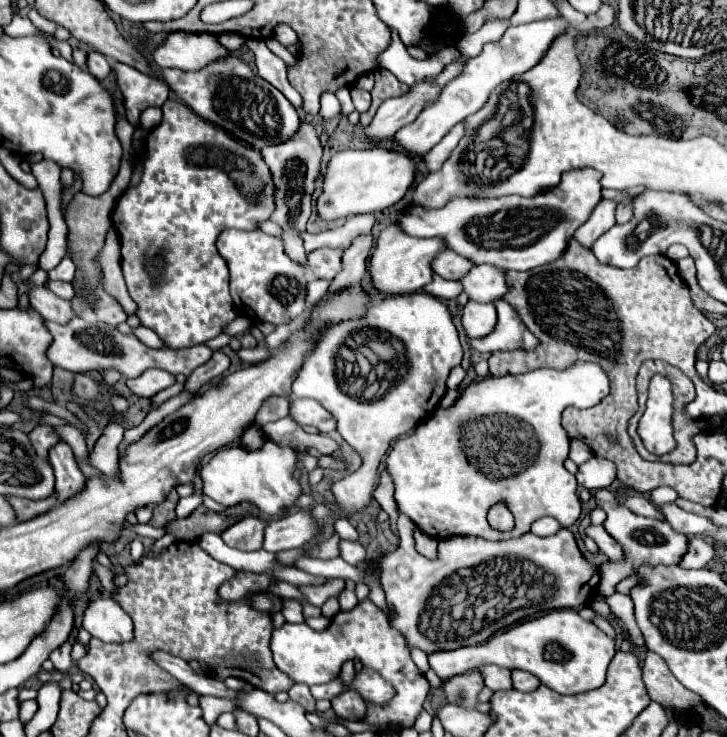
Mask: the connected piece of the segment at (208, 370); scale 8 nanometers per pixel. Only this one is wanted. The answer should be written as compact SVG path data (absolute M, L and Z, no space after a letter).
M216 350L206 364L202 364L200 368L196 368L188 376L188 380L184 384L184 390L190 392L190 394L196 394L202 384L210 382L212 378L220 378L228 370L228 366L230 366L230 358L222 350Z

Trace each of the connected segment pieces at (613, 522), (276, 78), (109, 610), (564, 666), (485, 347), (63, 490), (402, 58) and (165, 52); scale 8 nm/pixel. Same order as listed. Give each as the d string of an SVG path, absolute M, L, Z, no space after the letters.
M598 490L596 492L596 504L608 514L608 518L604 522L606 532L614 540L618 540L630 556L628 564L612 564L612 590L600 590L604 596L614 594L614 586L620 580L628 578L632 574L632 570L636 566L640 566L642 562L648 562L648 564L654 564L654 566L658 566L658 564L676 564L684 556L684 552L688 548L688 538L684 534L678 534L676 530L672 530L672 526L668 522L660 522L660 520L654 520L654 518L644 518L644 516L634 514L610 490Z
M248 38L246 40L246 46L256 54L256 68L258 68L258 76L262 76L264 80L268 80L272 86L276 86L288 100L294 108L300 108L302 106L302 100L300 100L300 94L290 86L288 78L286 78L286 64L284 60L280 60L278 56L274 56L266 42L264 40L252 40Z
M98 598L90 602L84 612L82 628L104 642L134 640L132 618L112 598Z
M554 610L546 616L516 624L484 644L466 646L452 652L432 652L428 654L428 662L440 680L448 680L468 670L478 670L486 664L496 664L510 670L520 668L532 672L544 686L556 690L558 694L580 694L604 684L606 670L614 654L614 640L598 626L582 620L574 610Z
M506 300L496 302L498 310L498 324L496 330L490 336L470 340L470 346L478 352L498 352L498 350L532 350L536 348L538 340L536 336L524 326L518 312L512 310L512 306Z
M60 440L58 444L54 444L48 452L48 462L54 468L54 476L56 476L56 492L58 492L58 502L68 500L70 496L78 494L84 488L84 474L80 472L72 448Z
M392 30L392 44L388 46L388 50L384 50L378 56L378 62L380 62L380 68L390 70L400 82L412 86L414 82L440 74L442 68L452 60L456 60L458 56L460 52L456 46L444 46L440 52L434 52L428 60L414 60L408 54L402 40L398 38L398 34Z
M172 32L166 42L153 52L153 63L160 68L200 70L212 60L226 56L228 50L212 34Z

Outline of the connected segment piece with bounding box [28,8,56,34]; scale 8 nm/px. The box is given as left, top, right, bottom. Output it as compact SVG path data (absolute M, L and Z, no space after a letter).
M30 8L28 18L30 18L30 22L32 22L38 30L42 30L42 32L46 32L46 34L54 34L54 32L56 32L56 24L50 22L50 20L46 20L46 18L42 18L34 8Z

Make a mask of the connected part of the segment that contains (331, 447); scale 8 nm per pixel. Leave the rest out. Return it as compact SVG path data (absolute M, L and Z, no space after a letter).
M288 416L286 418L280 418L280 420L276 420L276 422L270 422L270 424L266 424L264 428L264 434L272 440L272 442L276 442L276 444L280 444L280 446L288 446L288 448L292 448L292 450L296 450L296 452L306 452L306 450L310 450L310 448L316 448L316 450L320 450L322 454L336 454L336 450L338 450L338 444L332 440L332 438L328 438L328 436L324 436L324 434L306 434L296 422L292 422Z

